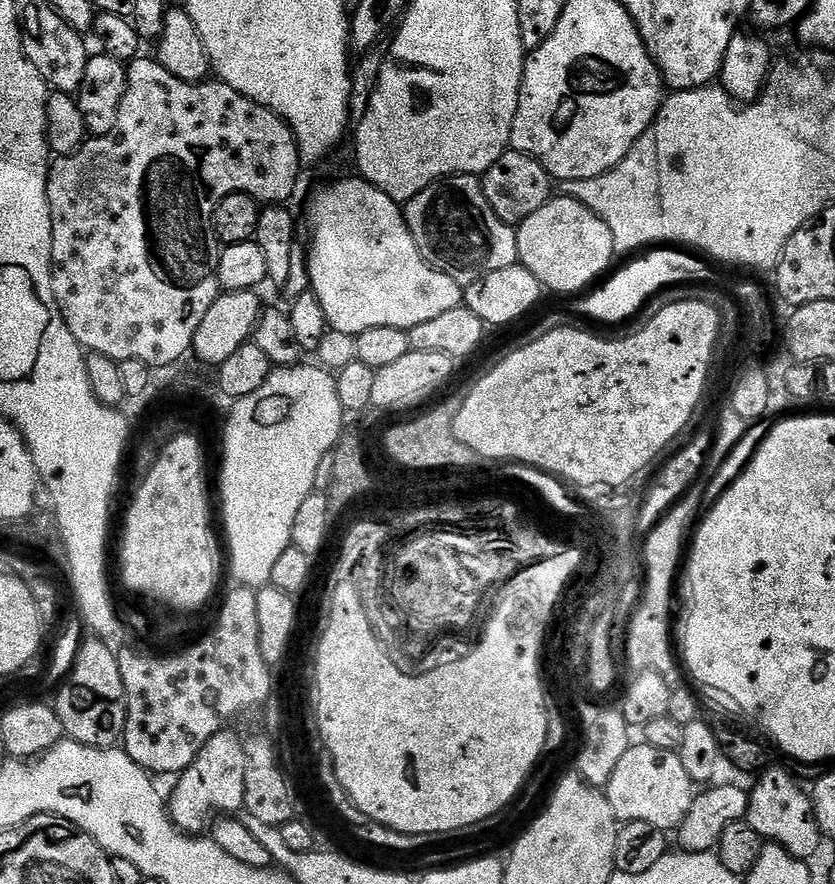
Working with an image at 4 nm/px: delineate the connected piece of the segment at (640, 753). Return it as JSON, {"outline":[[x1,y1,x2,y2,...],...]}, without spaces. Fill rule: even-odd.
{"outline":[[640,742,622,756,606,787,606,795,618,821,650,822,665,830,675,830,686,818,692,805,694,785,675,751,658,750]]}

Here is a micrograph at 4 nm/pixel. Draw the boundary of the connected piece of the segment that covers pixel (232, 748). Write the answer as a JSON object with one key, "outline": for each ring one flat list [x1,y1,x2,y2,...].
{"outline":[[233,730,214,734,195,756,194,762,177,777,177,784,166,804,172,823,186,834,198,834,207,827,208,818,241,811,245,800,246,756,244,740]]}

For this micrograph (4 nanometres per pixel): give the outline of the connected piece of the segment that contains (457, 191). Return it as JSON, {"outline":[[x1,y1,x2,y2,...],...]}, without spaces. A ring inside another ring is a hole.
{"outline":[[475,175,447,176,426,186,412,200,403,205,404,221,431,268,454,278,462,286,474,283,494,270,518,263,516,228,502,222,486,202,484,185]]}

